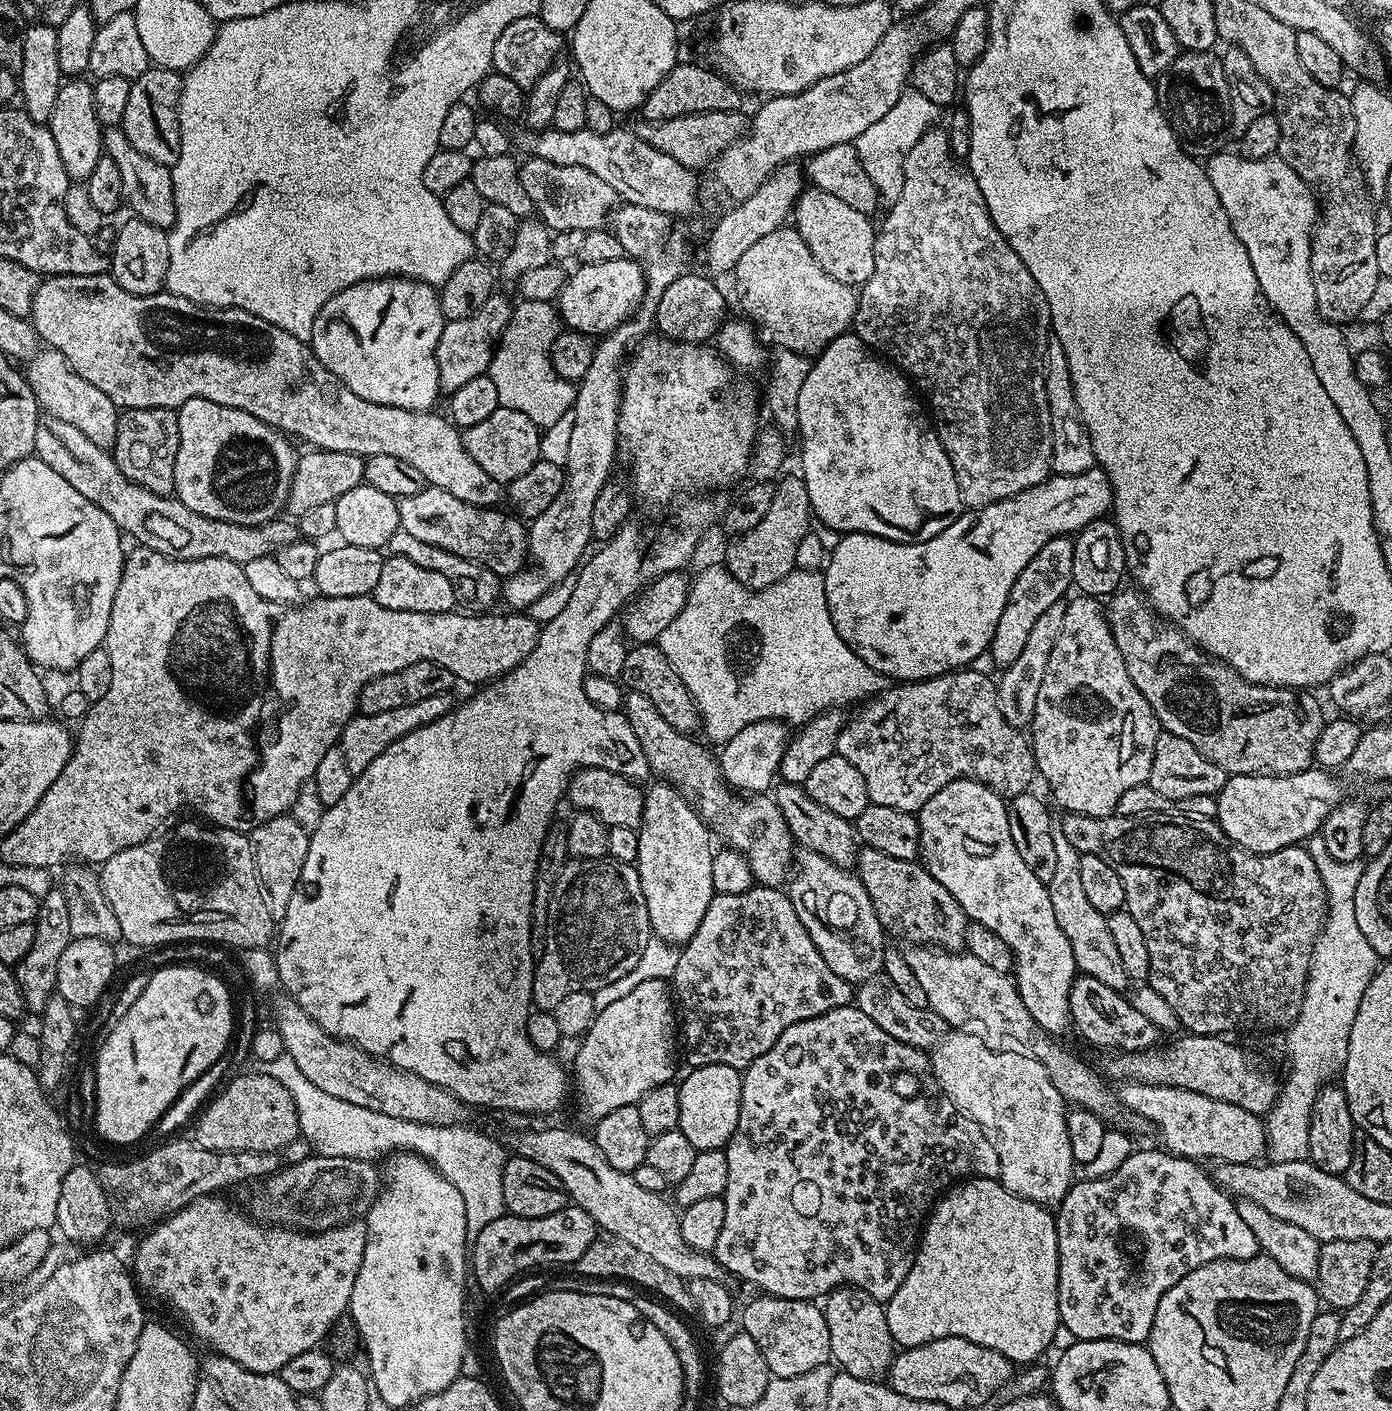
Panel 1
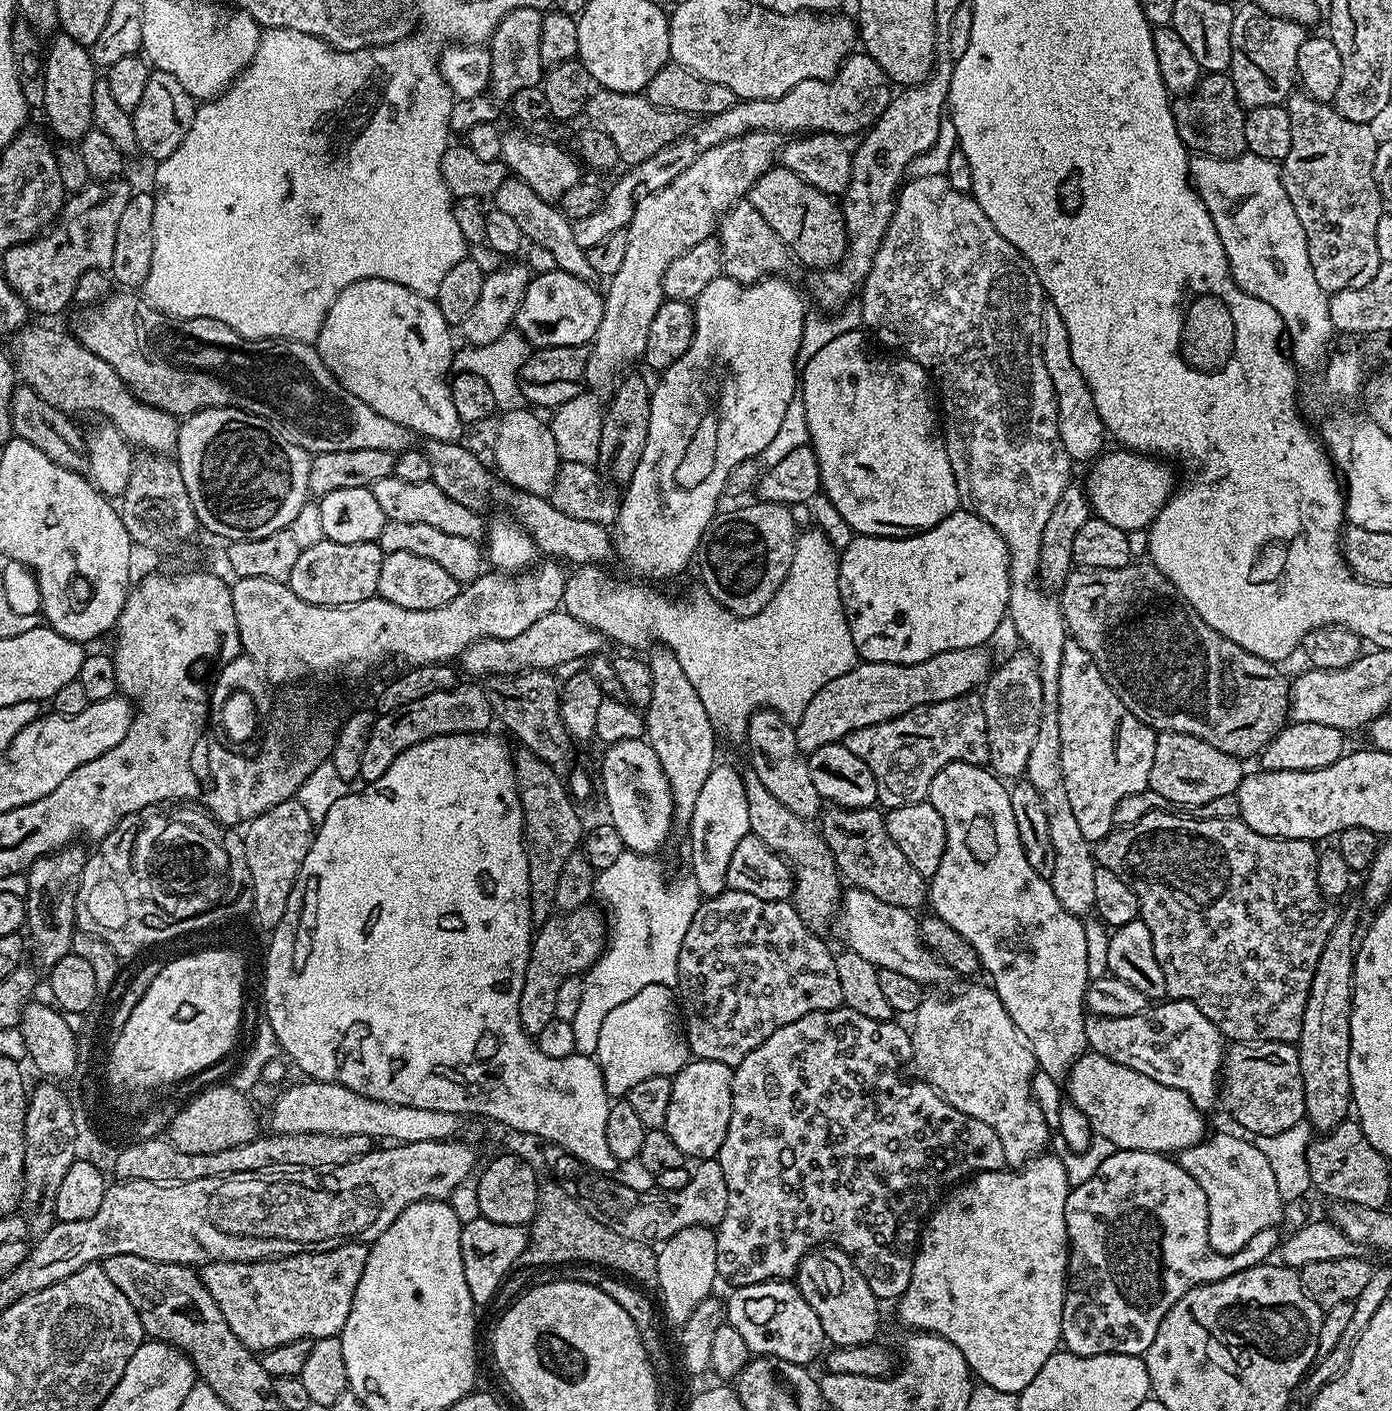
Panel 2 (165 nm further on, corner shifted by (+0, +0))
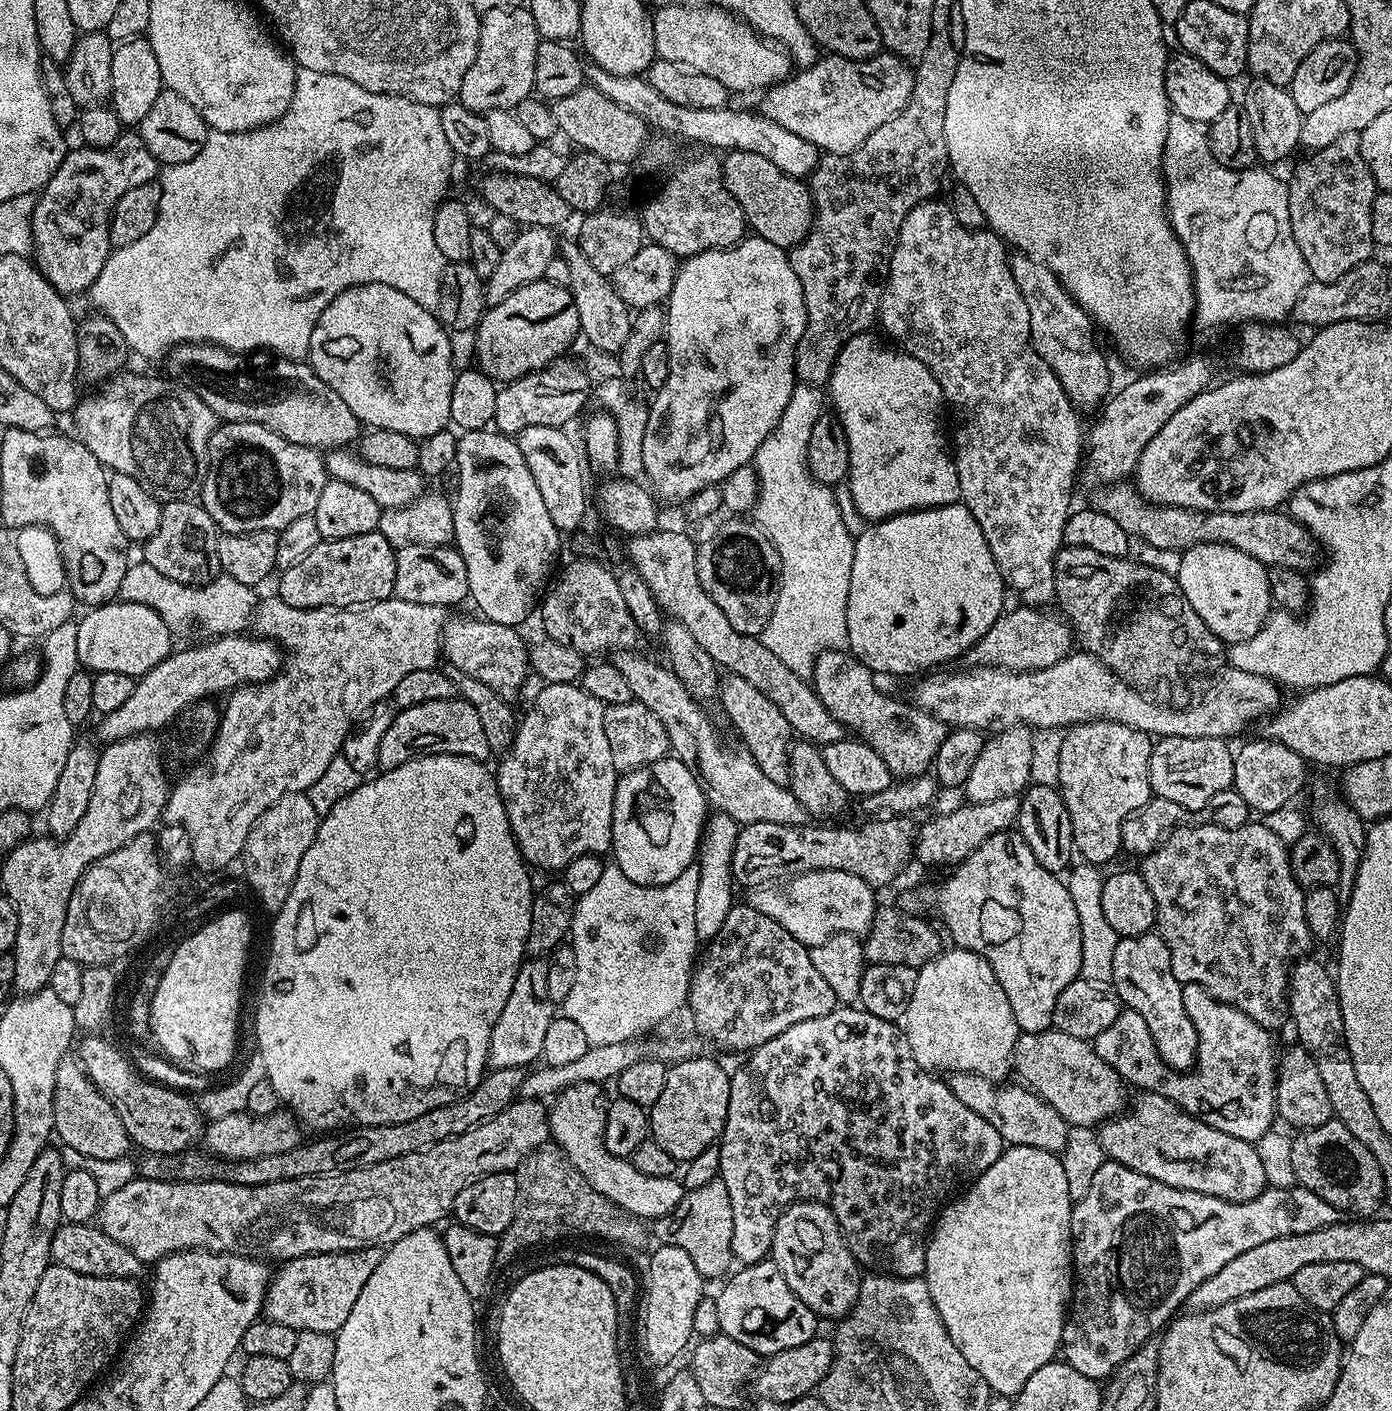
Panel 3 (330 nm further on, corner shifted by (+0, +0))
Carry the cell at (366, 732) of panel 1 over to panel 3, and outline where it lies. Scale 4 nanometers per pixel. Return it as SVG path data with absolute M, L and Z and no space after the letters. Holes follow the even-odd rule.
M443 700L442 702L422 702L422 706L410 706L397 711L394 722L390 722L390 730L382 734L382 742L378 746L378 762L376 768L389 772L416 756L433 756L434 754L454 754L469 756L481 762L487 761L490 749L486 742L486 730L482 730L474 706L461 700Z

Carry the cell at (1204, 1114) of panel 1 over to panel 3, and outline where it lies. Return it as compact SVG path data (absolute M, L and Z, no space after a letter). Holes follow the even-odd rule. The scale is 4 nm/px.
M1021 1032L1012 1051L1012 1066L1027 1087L1033 1089L1043 1100L1074 1128L1099 1126L1113 1116L1125 1111L1124 1091L1126 1085L1117 1074L1094 1051L1089 1041L1074 1038L1065 1032Z

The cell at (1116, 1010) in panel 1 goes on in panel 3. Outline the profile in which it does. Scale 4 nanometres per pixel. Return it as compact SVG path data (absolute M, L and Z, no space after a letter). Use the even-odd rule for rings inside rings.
M1185 984L1182 987L1182 1002L1186 1006L1186 1014L1190 1014L1190 1022L1194 1022L1194 1030L1198 1034L1198 1050L1196 1063L1186 1072L1175 1072L1158 1054L1154 1046L1154 1038L1150 1038L1150 1030L1146 1030L1146 1022L1142 1022L1142 1014L1131 1010L1122 1010L1102 1034L1091 1040L1091 1046L1113 1070L1123 1078L1125 1085L1144 1088L1145 1093L1153 1092L1170 1102L1174 1102L1189 1116L1206 1122L1226 1134L1234 1134L1234 1138L1242 1138L1255 1142L1262 1138L1262 1134L1273 1131L1272 1120L1276 1114L1276 1066L1278 1051L1272 1041L1273 1033L1267 1028L1258 1026L1254 1018L1242 1014L1234 1006L1216 1000L1202 986Z

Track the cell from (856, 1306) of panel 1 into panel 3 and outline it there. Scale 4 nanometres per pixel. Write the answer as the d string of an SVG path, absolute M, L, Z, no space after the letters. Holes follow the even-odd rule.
M797 1200L788 1205L776 1220L770 1259L782 1270L786 1286L790 1286L817 1317L829 1316L836 1322L854 1306L860 1293L862 1268L826 1205L816 1200Z

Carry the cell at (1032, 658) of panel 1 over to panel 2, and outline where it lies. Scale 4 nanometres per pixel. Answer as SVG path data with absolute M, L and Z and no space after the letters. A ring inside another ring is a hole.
M1019 650L1004 665L989 675L982 688L986 730L988 731L987 767L1001 778L1020 778L1026 770L1026 758L1034 737L1038 734L1038 722L1042 722L1042 682L1036 660L1026 650Z

